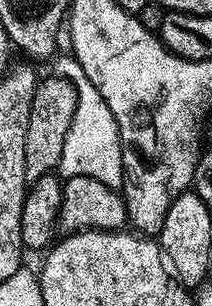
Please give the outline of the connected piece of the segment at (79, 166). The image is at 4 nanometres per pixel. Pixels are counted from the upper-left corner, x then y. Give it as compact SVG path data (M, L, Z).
M71 55L55 58L55 76L65 77L76 89L76 110L70 123L70 131L66 131L66 144L62 146L62 159L58 166L61 178L67 179L86 175L90 179L98 179L98 183L106 183L106 187L119 190L124 183L124 168L122 167L122 147L120 141L114 141L113 123L108 123L111 115L110 107L102 95L98 95L98 87L86 79L86 71Z

